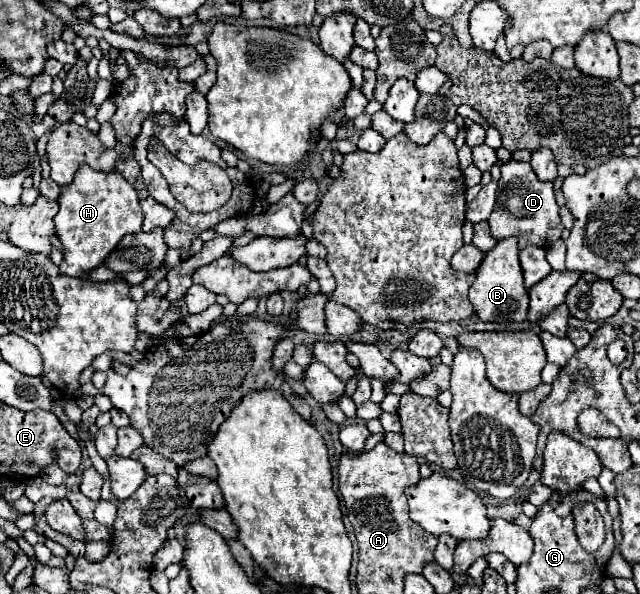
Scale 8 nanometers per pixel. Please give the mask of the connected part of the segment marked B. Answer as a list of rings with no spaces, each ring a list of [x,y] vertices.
[[[514,237],[498,241],[498,245],[486,253],[480,269],[476,271],[476,281],[472,283],[468,297],[474,305],[476,315],[482,321],[494,323],[522,323],[528,313],[528,291],[522,279],[522,267],[518,261],[518,241]]]

